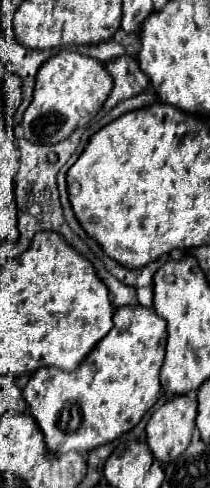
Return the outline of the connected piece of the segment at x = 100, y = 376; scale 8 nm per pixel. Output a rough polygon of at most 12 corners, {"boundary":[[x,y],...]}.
{"boundary":[[123,306],[79,370],[23,388],[51,452],[91,452],[157,402],[167,326]]}

